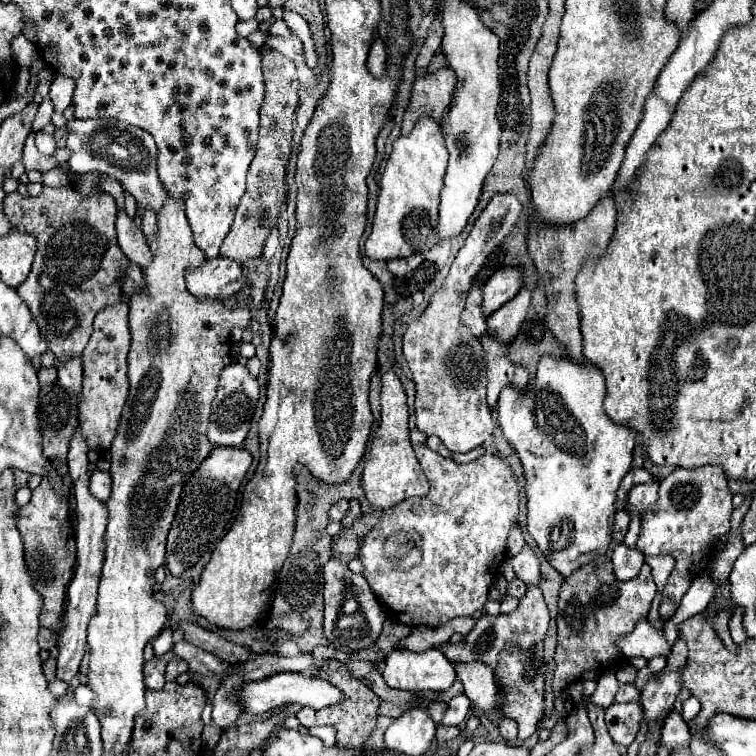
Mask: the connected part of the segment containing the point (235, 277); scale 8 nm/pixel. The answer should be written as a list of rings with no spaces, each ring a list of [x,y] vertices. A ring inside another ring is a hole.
[[[227,257],[207,259],[201,267],[185,273],[187,289],[195,297],[223,299],[231,297],[243,285],[243,271],[237,261]]]

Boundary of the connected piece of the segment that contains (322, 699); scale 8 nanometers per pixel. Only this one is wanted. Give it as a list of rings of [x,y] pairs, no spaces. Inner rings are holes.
[[[277,673],[263,681],[247,683],[241,693],[243,707],[255,715],[267,713],[267,711],[273,711],[273,709],[285,707],[285,705],[301,705],[301,707],[311,707],[311,709],[319,711],[319,709],[335,707],[335,705],[343,703],[343,699],[345,699],[345,695],[337,687],[333,687],[329,681],[319,679],[311,673]]]

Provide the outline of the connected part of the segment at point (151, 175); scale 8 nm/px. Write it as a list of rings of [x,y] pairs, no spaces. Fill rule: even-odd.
[[[71,119],[67,129],[67,147],[73,151],[69,167],[73,173],[107,173],[119,179],[143,207],[151,207],[155,213],[161,209],[167,193],[157,175],[157,147],[151,135],[117,119]]]

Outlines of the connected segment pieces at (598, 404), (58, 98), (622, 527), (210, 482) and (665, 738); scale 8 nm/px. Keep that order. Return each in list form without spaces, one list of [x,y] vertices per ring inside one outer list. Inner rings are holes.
[[[543,357],[535,375],[533,393],[523,395],[505,387],[497,401],[497,425],[505,441],[519,455],[525,475],[527,495],[527,531],[535,539],[545,559],[569,579],[583,565],[599,563],[611,543],[611,521],[615,515],[617,489],[631,469],[635,433],[629,427],[615,425],[603,411],[605,379],[597,367],[583,367],[567,357]]]
[[[55,75],[53,87],[51,87],[49,95],[51,95],[51,101],[53,101],[53,105],[55,105],[57,111],[63,111],[63,109],[67,109],[71,105],[73,91],[75,91],[75,81],[71,77]]]
[[[623,509],[617,511],[617,545],[623,543],[625,533],[627,533],[627,529],[629,529],[629,521],[631,521],[631,517],[629,517],[627,511],[623,511]]]
[[[215,447],[209,453],[209,457],[199,465],[199,469],[191,475],[191,479],[183,485],[177,513],[167,537],[165,565],[173,577],[181,577],[185,569],[195,565],[209,551],[209,547],[213,547],[215,541],[221,539],[227,523],[233,517],[237,493],[249,467],[251,467],[251,455],[245,449]]]
[[[672,711],[666,718],[663,725],[663,733],[661,733],[661,743],[667,745],[669,749],[675,749],[679,745],[689,745],[691,737],[689,737],[689,727],[683,721],[682,716]]]

